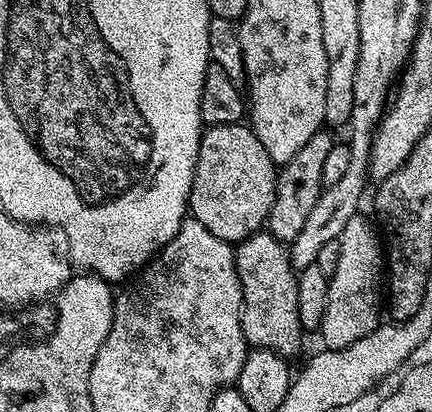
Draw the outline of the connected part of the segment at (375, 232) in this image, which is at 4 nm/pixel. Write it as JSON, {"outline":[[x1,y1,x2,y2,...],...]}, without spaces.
{"outline":[[359,212,351,216,336,240,339,264,335,264,335,272,329,279,327,312,323,312,319,331,319,337,329,350,345,350,355,344,355,340,363,340,363,336,377,329,383,318,383,275,387,270,385,247,374,219,366,214]]}

